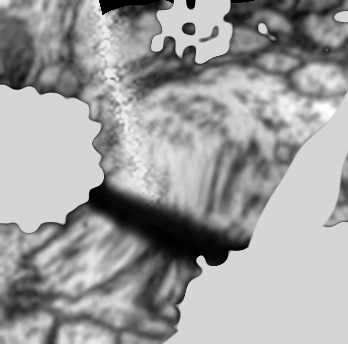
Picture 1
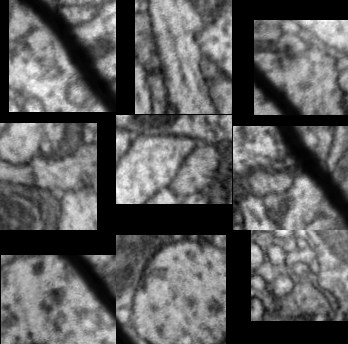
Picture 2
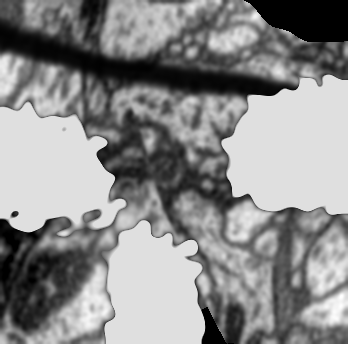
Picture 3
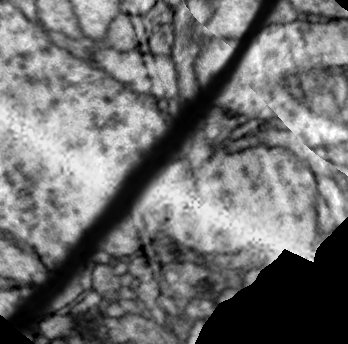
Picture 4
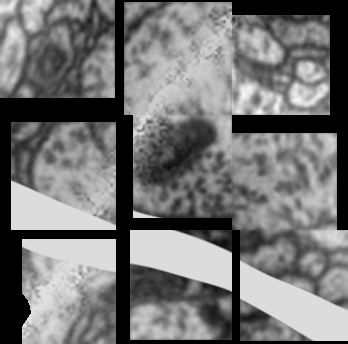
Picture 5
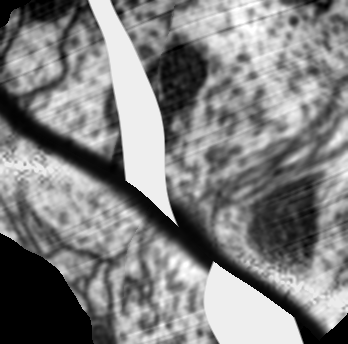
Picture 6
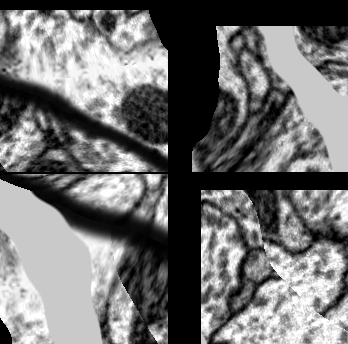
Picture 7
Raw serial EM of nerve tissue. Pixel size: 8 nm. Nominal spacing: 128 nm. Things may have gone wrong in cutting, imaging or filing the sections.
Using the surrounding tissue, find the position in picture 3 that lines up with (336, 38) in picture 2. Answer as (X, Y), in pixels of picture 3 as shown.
(146, 55)

